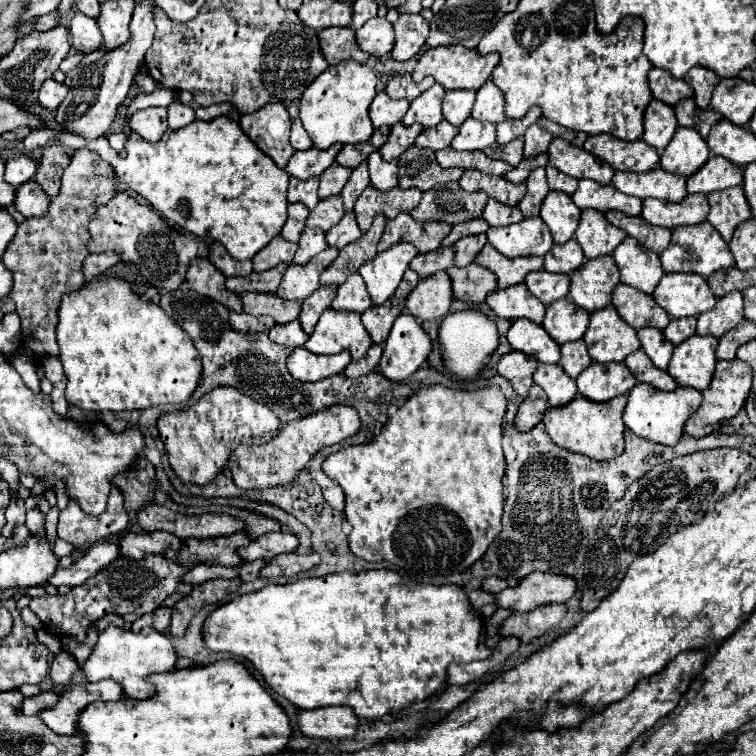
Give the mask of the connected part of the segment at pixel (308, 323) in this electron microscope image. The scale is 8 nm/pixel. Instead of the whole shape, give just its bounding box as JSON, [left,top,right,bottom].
[298,287,336,335]

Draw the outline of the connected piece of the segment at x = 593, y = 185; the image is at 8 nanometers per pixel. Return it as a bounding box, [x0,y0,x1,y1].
[572,179,642,215]

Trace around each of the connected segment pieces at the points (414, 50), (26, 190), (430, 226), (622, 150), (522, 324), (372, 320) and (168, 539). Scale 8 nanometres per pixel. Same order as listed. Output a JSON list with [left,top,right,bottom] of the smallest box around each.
[[392,15,428,61],[16,183,50,217],[378,213,450,253],[584,133,660,173],[506,319,560,363],[362,269,420,343],[120,531,182,559]]

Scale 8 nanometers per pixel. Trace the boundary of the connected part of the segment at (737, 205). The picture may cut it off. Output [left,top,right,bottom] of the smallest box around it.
[706,185,752,241]

